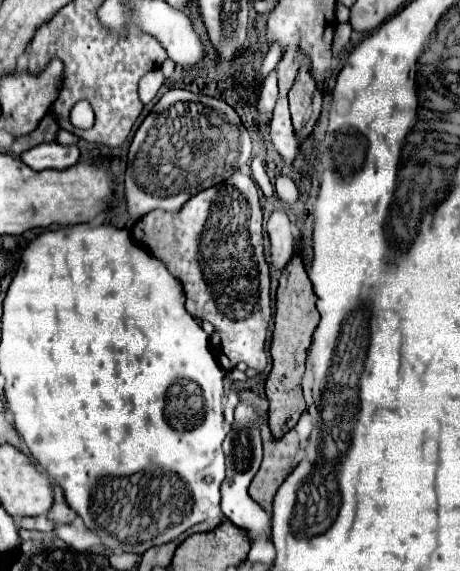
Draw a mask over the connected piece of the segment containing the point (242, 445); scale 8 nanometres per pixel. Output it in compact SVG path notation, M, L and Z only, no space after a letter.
M239 401L239 405L235 407L233 433L229 433L225 437L225 443L223 443L225 461L227 461L227 477L221 485L221 511L237 527L247 529L249 539L269 535L269 515L247 493L249 483L261 465L261 423L263 423L263 417L259 415L259 411L251 403Z

